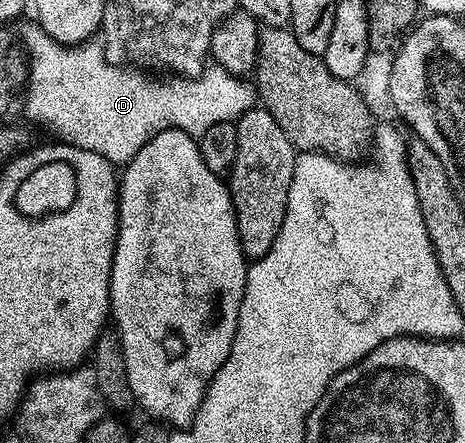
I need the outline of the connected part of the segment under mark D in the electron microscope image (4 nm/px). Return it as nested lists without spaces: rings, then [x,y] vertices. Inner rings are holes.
[[[30,21],[21,30],[21,42],[23,50],[27,53],[27,85],[25,88],[25,115],[31,118],[33,122],[40,123],[43,127],[48,127],[52,131],[56,140],[70,143],[73,147],[81,149],[89,149],[93,153],[101,153],[101,157],[105,157],[109,162],[116,165],[126,165],[139,150],[142,149],[148,141],[157,133],[161,133],[165,129],[181,129],[185,133],[196,137],[205,133],[205,129],[209,129],[209,125],[217,125],[221,121],[234,121],[243,115],[246,111],[250,111],[257,103],[257,92],[250,82],[244,81],[238,75],[230,75],[227,70],[218,65],[204,66],[203,72],[194,77],[171,77],[168,83],[158,83],[155,79],[150,79],[147,75],[138,75],[138,70],[132,69],[127,65],[116,65],[110,63],[107,54],[103,52],[102,42],[88,41],[85,43],[76,43],[68,45],[59,43],[53,37],[49,37],[49,33],[45,33],[45,29],[40,27],[38,22]]]

